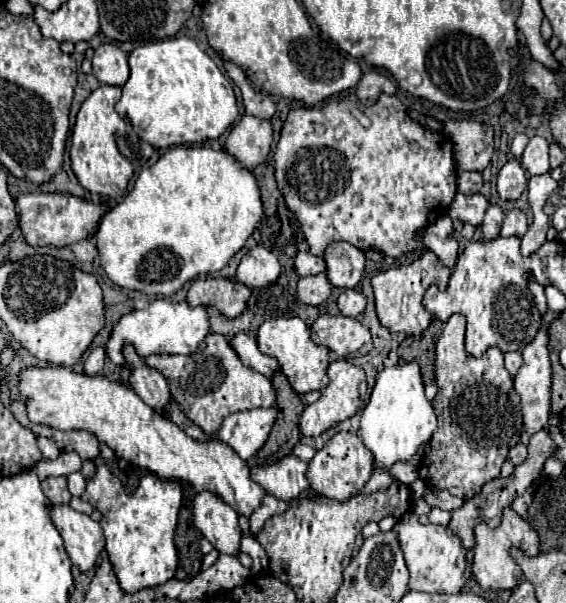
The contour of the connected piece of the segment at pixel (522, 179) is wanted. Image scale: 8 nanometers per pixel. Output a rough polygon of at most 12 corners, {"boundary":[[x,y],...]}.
{"boundary":[[518,160],[498,172],[502,200],[518,200],[526,190],[526,172]]}

